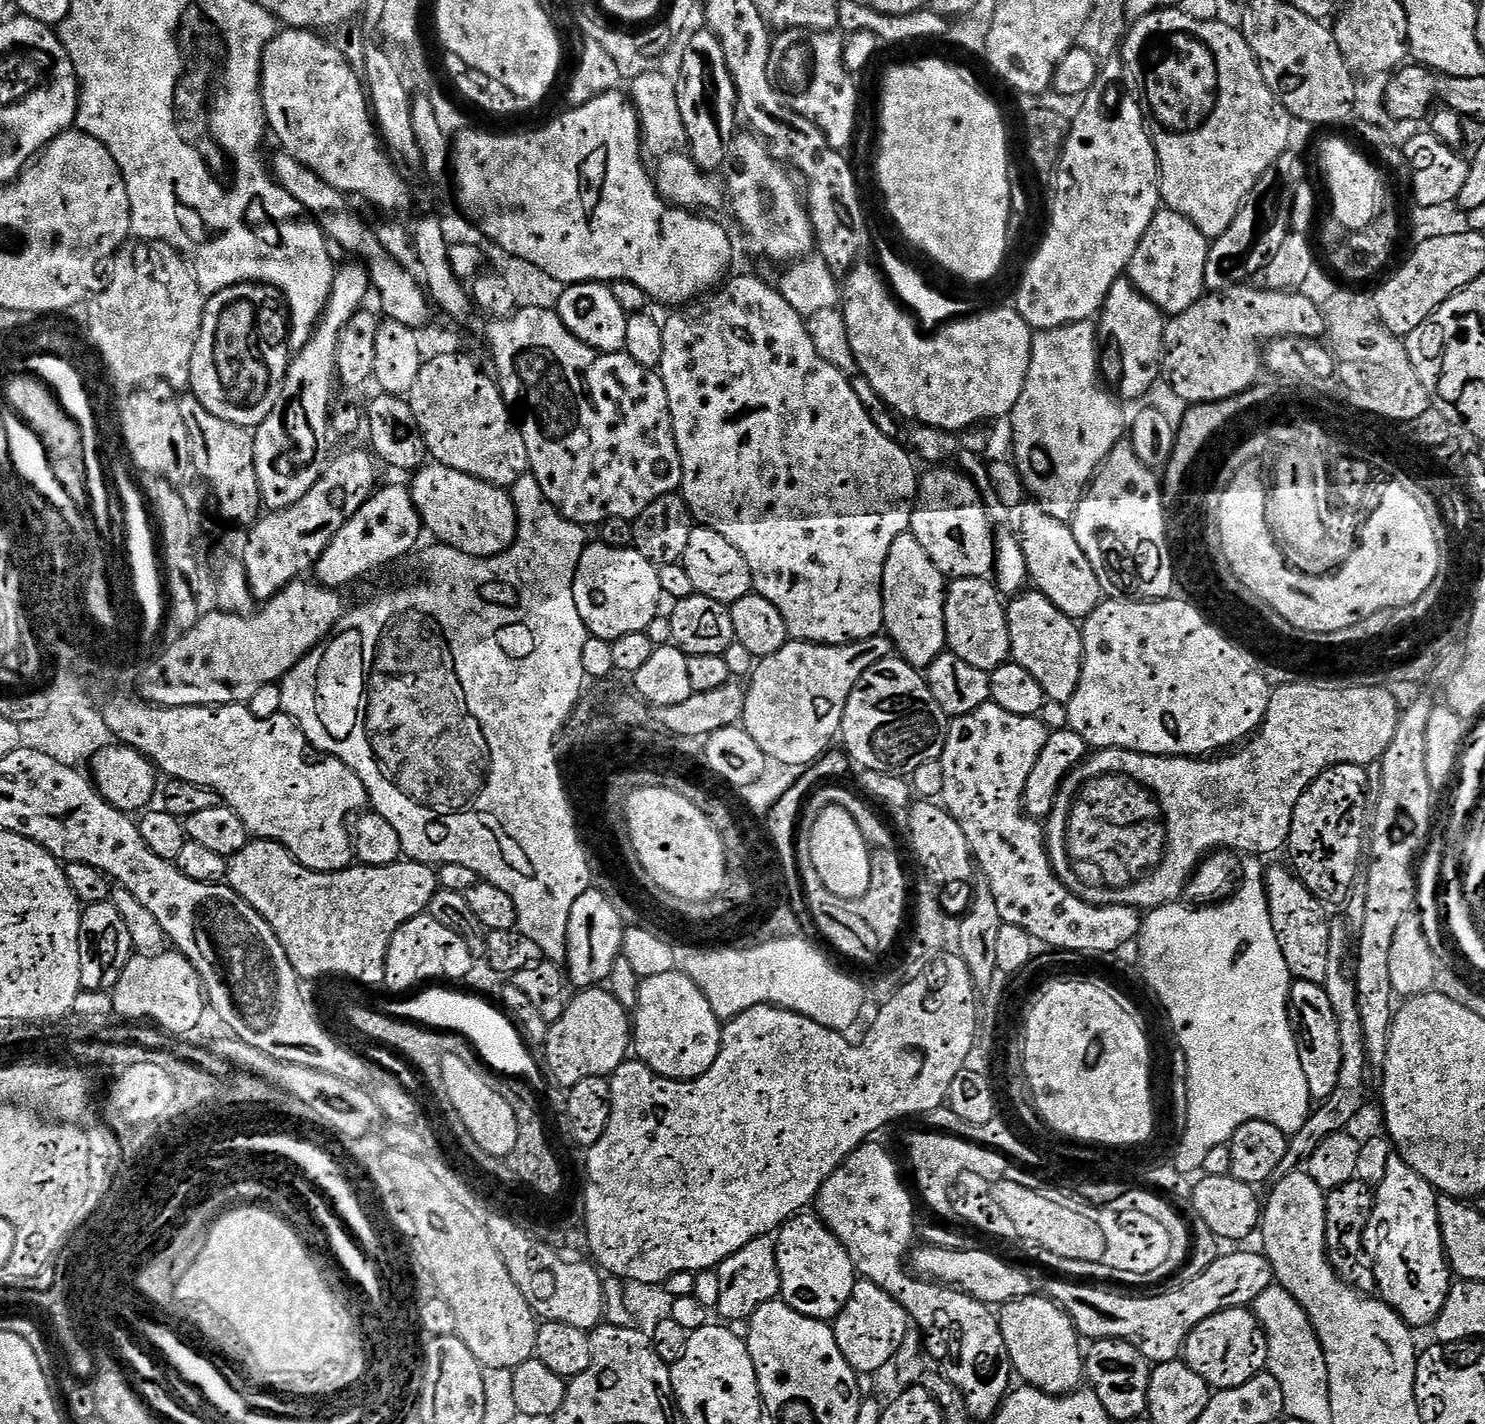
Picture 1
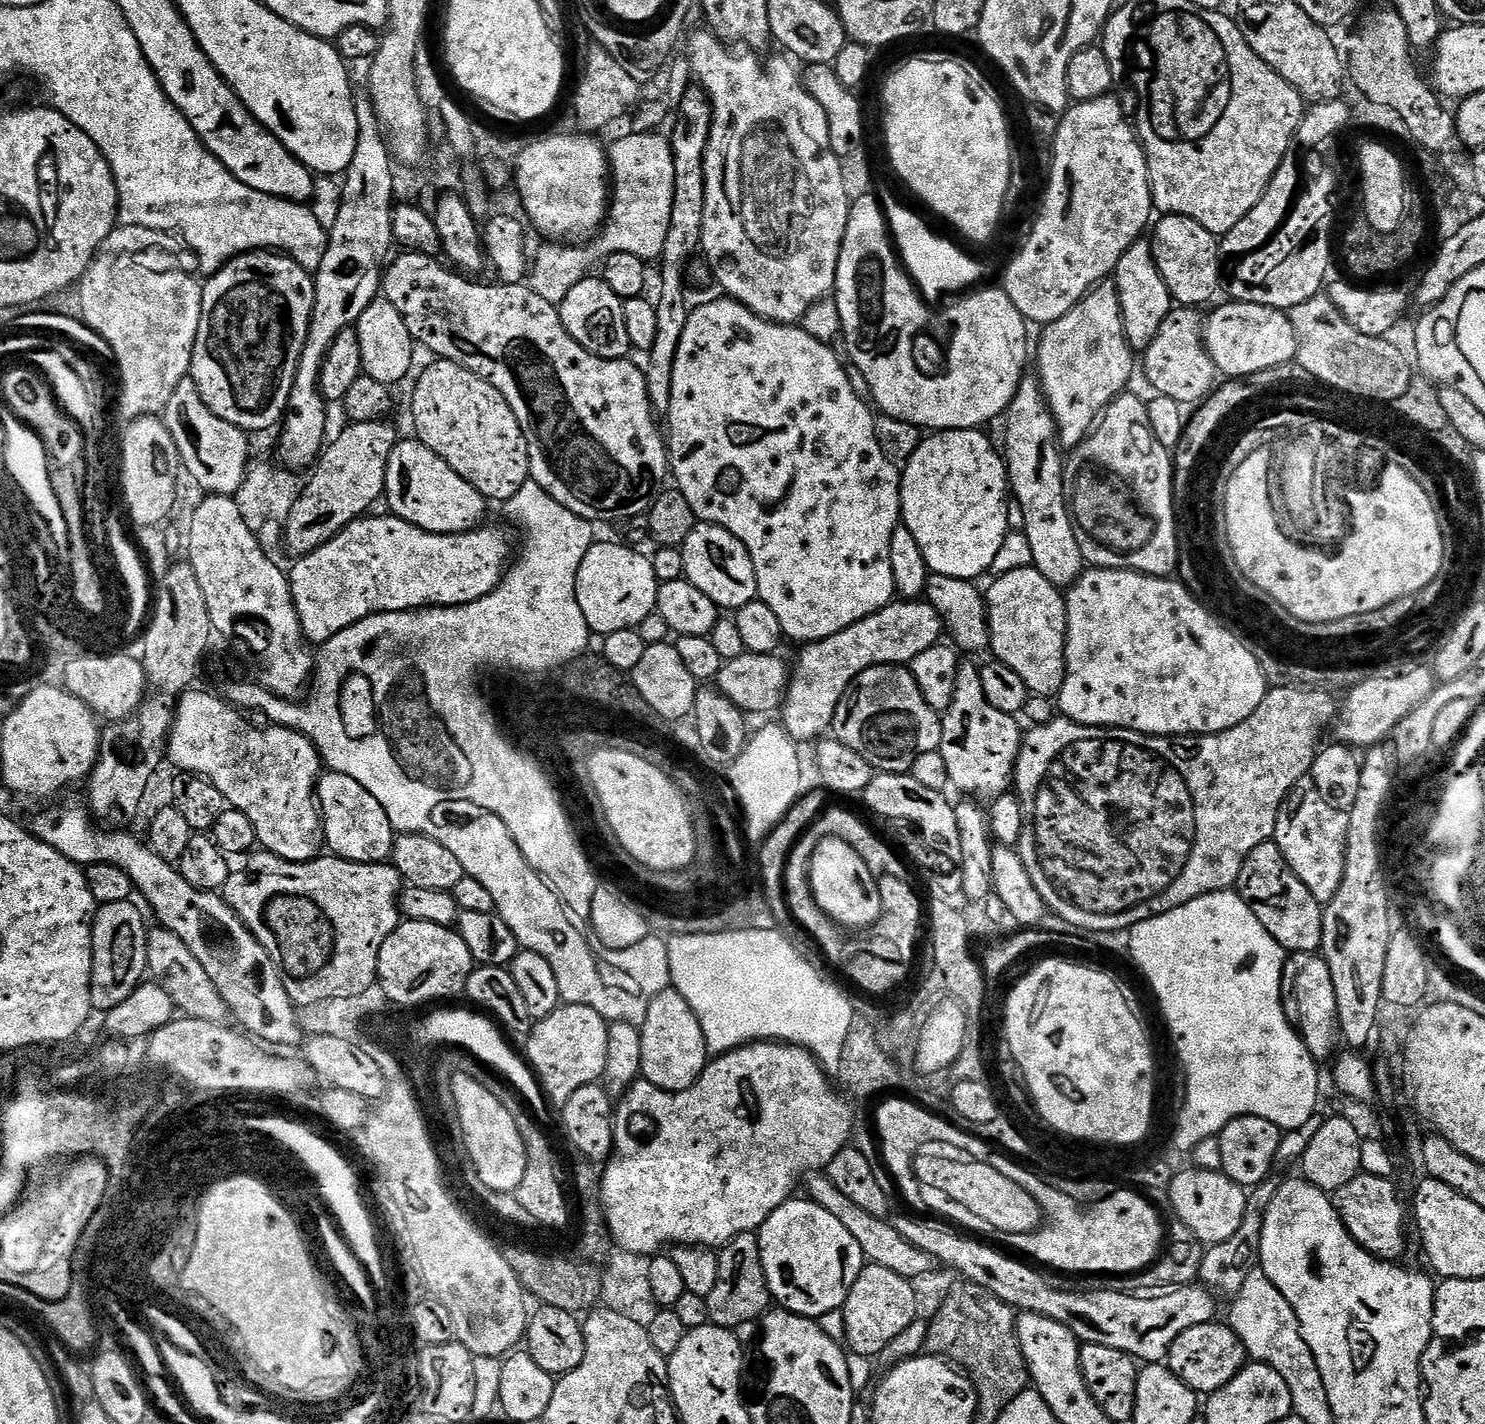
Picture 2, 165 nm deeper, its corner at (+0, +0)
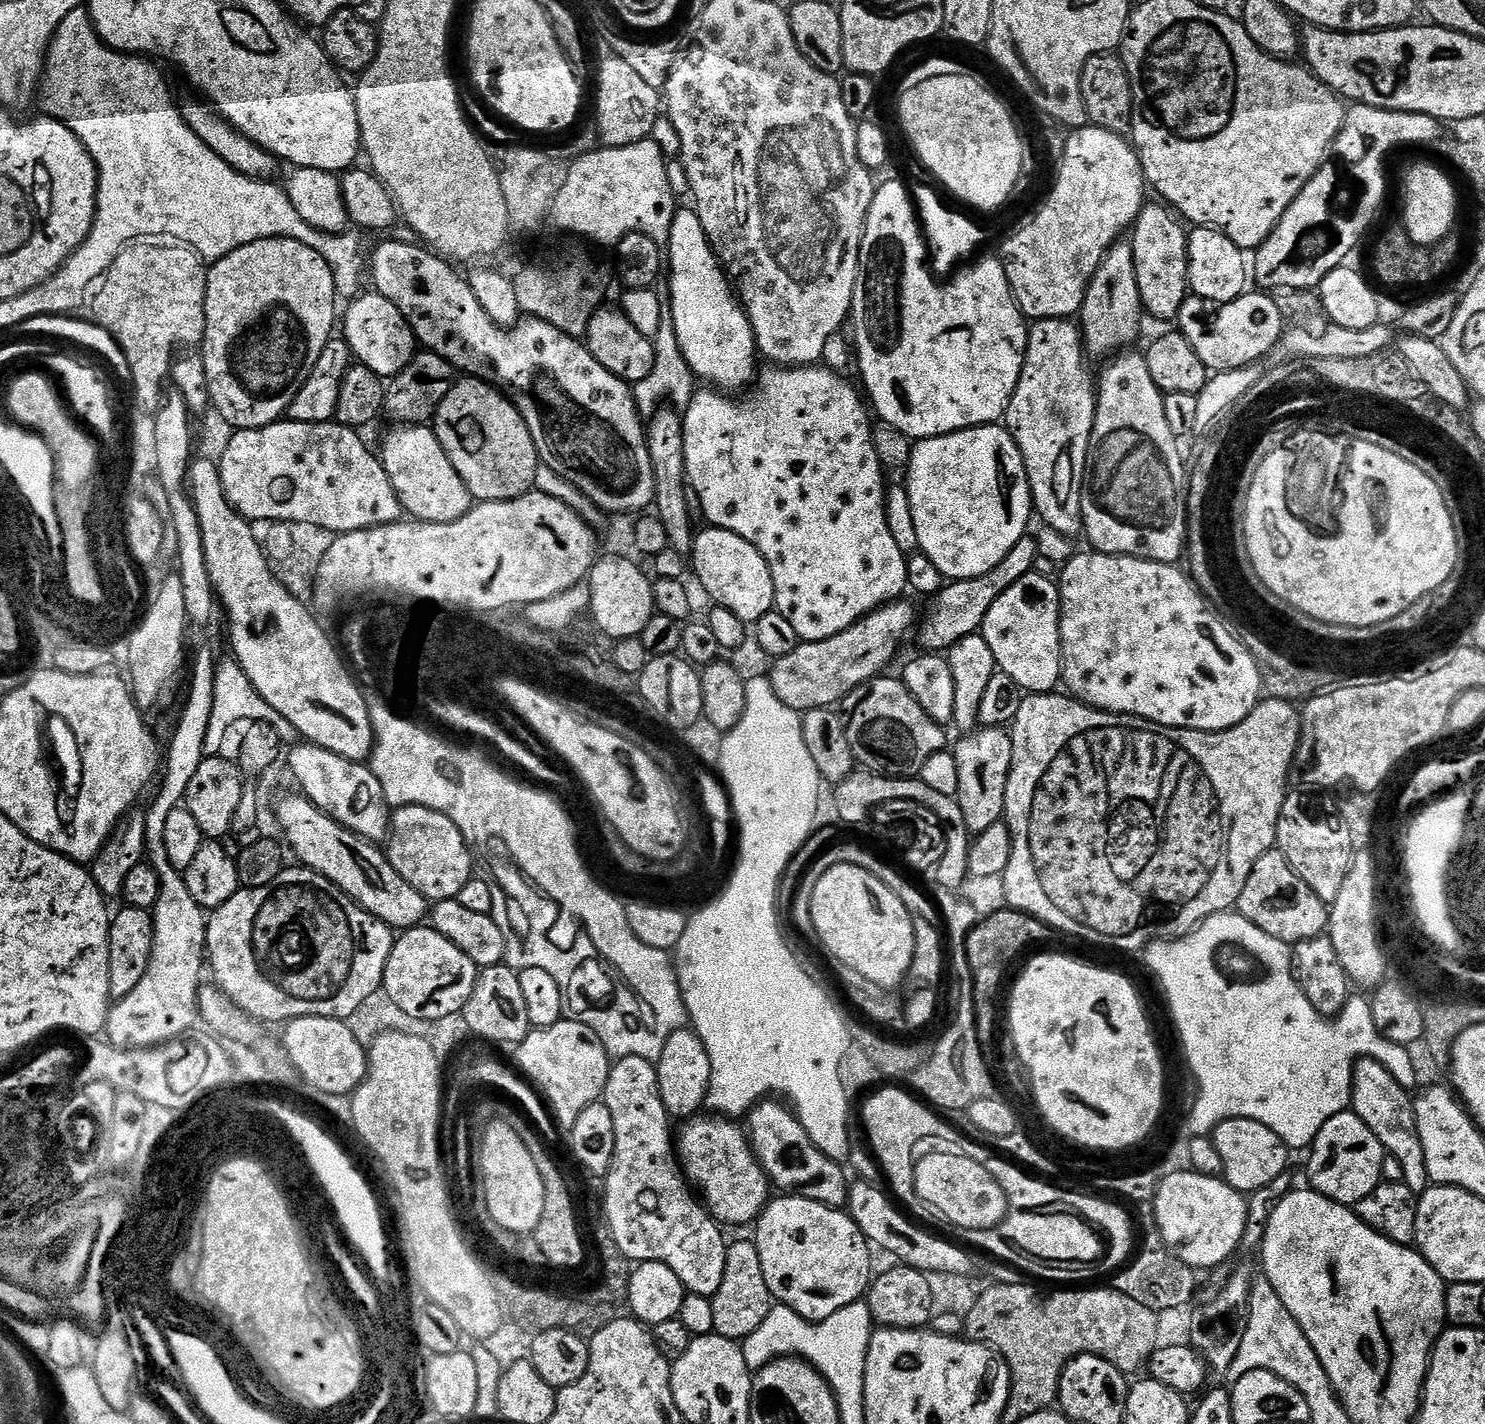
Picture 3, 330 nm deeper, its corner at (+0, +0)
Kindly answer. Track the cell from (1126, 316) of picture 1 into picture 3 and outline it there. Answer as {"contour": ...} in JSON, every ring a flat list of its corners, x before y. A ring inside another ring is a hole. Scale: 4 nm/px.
{"contour":[[1145,203,1140,213,1136,215,1135,224,1130,229,1134,274,1138,282,1141,309,1156,320,1172,322,1179,317,1180,308,1188,292,1186,228,1163,203,1155,203]]}

